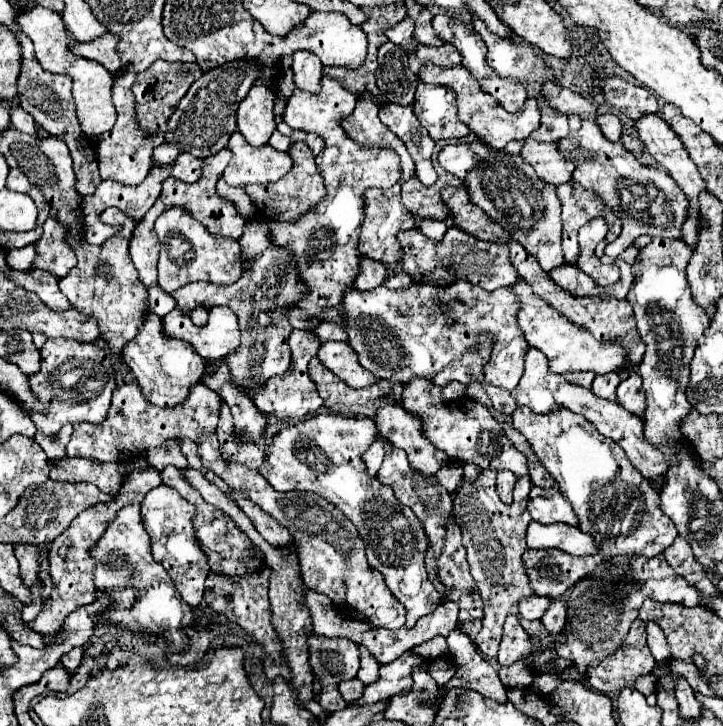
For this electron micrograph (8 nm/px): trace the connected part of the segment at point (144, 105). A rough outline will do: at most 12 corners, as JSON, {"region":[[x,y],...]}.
{"region":[[157,60],[131,92],[145,134],[167,132],[179,100],[203,72]]}

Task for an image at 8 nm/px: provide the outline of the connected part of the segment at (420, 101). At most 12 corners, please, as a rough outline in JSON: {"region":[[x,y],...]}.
{"region":[[419,82],[413,110],[435,142],[471,132],[455,92]]}

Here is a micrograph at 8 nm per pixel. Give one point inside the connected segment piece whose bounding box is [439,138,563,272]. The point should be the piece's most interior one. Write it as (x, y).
(507, 189)

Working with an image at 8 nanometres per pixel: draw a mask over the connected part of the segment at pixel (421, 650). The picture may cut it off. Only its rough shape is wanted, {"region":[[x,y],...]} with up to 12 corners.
{"region":[[443,636],[415,646],[423,658],[449,656]]}

